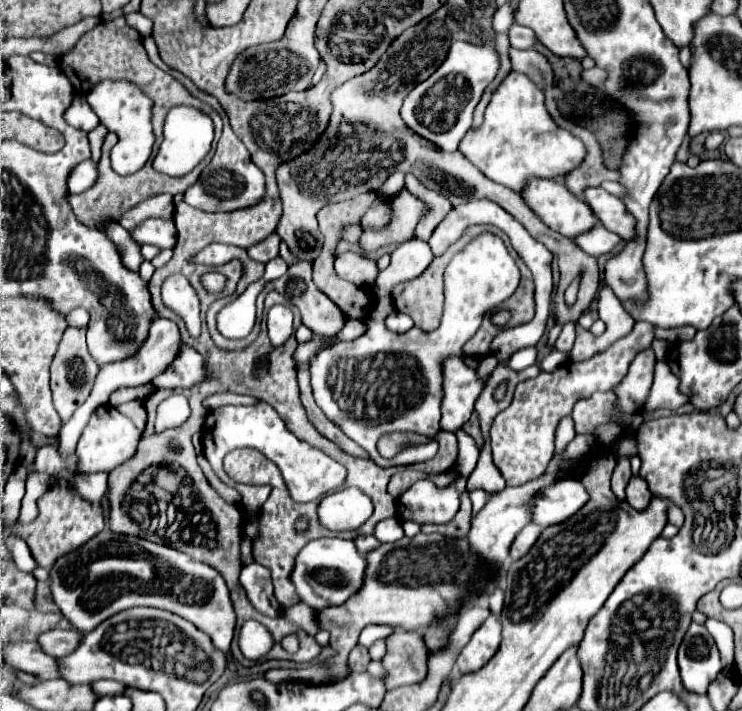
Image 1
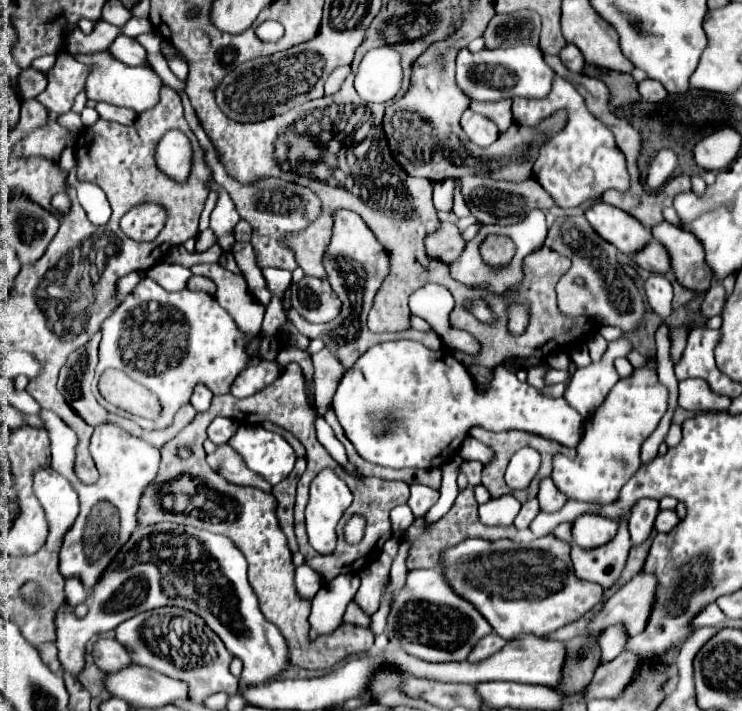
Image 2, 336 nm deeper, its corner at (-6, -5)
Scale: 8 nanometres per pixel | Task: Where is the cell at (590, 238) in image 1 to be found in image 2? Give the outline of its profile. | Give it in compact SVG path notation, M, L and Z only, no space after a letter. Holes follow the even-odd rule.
M655 239L643 251L633 255L633 259L637 261L639 267L643 267L643 269L647 269L651 273L665 275L665 273L671 271L671 257L669 257L667 249Z

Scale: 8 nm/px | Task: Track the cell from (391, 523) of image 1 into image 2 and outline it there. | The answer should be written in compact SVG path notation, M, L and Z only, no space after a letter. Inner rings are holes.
M399 505L395 509L391 509L391 525L393 525L393 535L399 539L403 535L403 531L407 529L407 525L411 525L413 521L413 511L407 505Z

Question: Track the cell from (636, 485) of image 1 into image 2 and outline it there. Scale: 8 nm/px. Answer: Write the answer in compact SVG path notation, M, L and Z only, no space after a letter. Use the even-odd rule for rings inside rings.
M659 511L657 519L655 519L655 531L659 533L669 533L671 529L675 529L679 525L679 515L675 511Z

